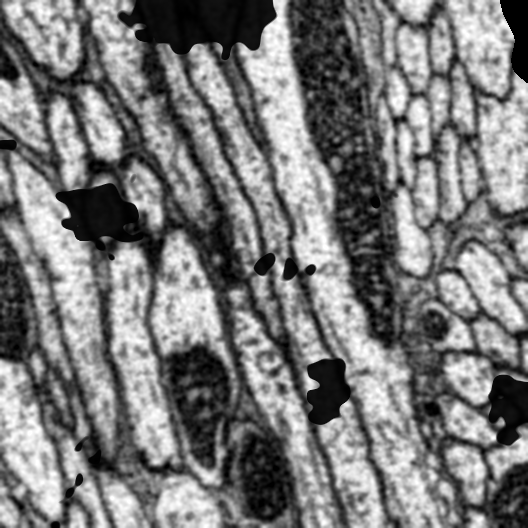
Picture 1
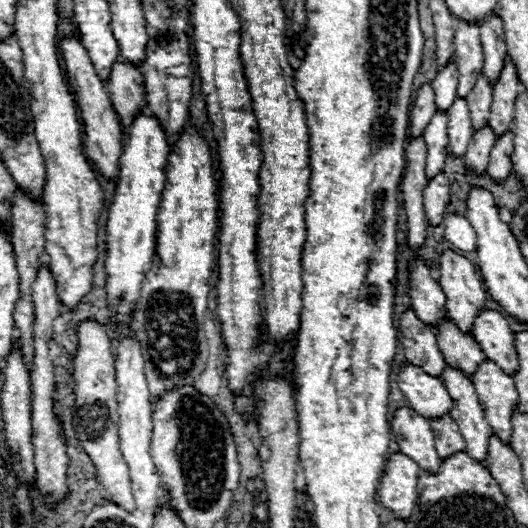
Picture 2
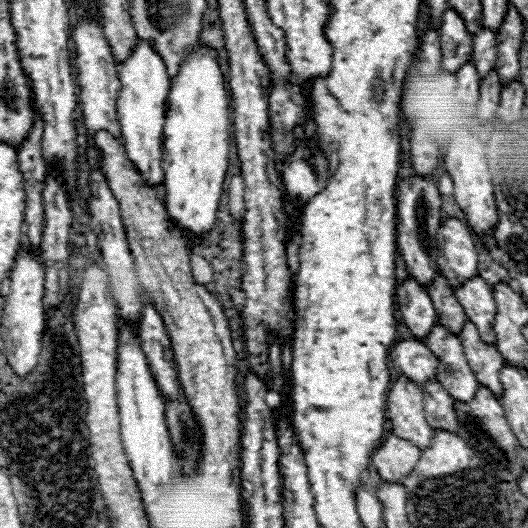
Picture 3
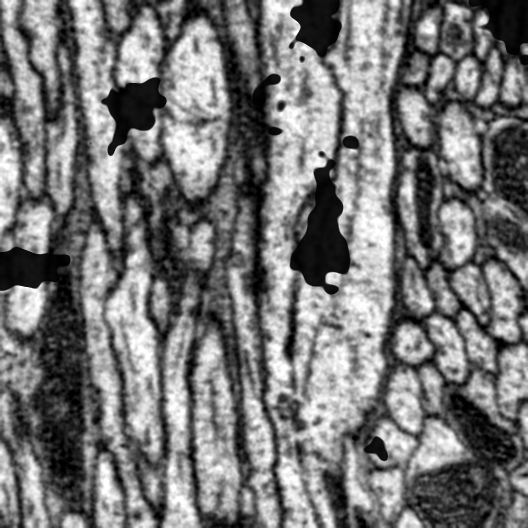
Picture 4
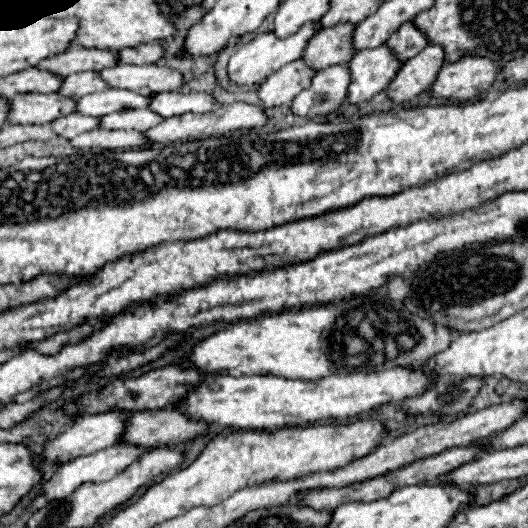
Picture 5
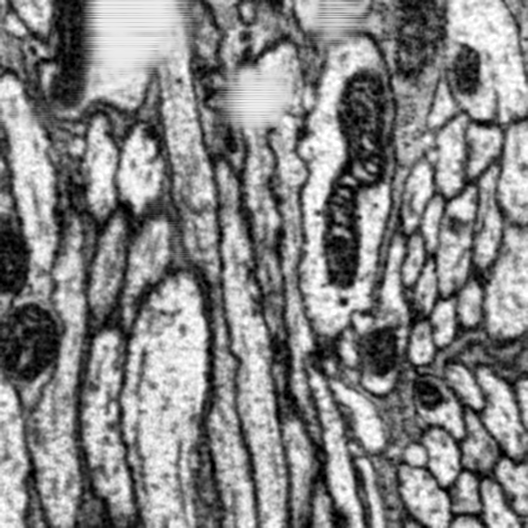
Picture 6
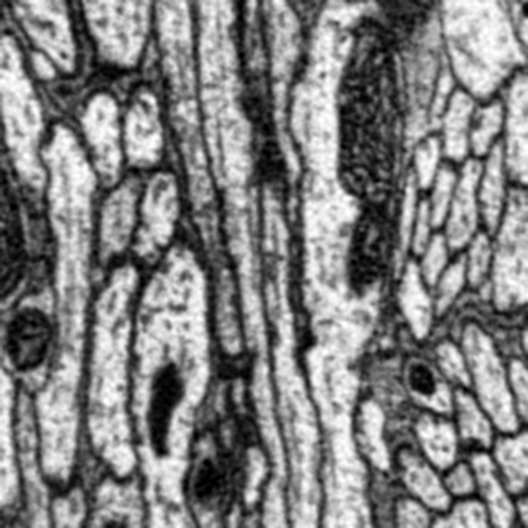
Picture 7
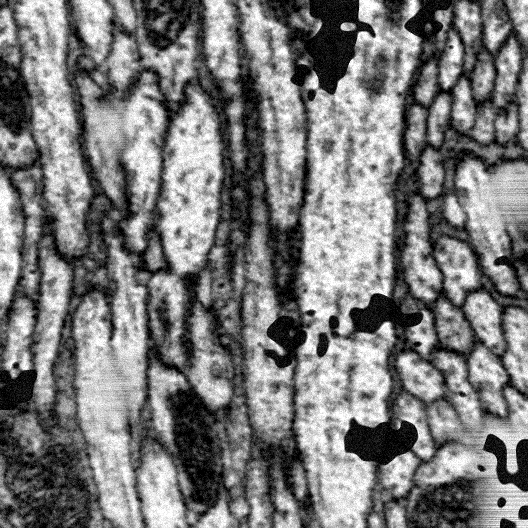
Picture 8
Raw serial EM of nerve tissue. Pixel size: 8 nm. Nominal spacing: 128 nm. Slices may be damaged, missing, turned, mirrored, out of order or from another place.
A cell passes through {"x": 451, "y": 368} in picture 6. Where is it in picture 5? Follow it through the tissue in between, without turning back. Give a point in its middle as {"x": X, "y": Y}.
{"x": 281, "y": 86}

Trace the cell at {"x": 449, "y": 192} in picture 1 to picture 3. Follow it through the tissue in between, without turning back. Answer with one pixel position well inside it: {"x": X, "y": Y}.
{"x": 490, "y": 87}

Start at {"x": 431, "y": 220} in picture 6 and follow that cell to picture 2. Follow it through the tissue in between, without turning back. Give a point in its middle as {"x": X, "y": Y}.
{"x": 460, "y": 126}

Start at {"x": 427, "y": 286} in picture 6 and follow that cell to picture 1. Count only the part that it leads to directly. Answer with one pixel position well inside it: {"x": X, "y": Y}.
{"x": 427, "y": 204}

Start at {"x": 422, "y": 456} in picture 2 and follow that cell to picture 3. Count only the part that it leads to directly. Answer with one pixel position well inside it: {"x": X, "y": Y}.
{"x": 405, "y": 403}

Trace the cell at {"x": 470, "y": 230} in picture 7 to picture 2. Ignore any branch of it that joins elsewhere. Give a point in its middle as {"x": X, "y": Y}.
{"x": 479, "y": 101}

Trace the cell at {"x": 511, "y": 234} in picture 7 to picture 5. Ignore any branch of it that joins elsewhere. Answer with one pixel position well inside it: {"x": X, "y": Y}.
{"x": 110, "y": 18}

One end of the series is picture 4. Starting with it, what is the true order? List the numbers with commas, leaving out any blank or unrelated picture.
4, 3, 8, 2, 5, 1, 7, 6

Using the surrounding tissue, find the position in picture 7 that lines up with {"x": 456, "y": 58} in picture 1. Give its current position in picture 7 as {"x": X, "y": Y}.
{"x": 502, "y": 114}

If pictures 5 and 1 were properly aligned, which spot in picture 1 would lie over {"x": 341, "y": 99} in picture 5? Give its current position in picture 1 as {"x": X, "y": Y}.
{"x": 432, "y": 335}

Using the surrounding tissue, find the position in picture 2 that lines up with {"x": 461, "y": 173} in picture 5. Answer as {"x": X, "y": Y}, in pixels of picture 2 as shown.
{"x": 311, "y": 476}

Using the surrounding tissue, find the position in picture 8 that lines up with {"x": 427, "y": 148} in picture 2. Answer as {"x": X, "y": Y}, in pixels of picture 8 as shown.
{"x": 427, "y": 148}

